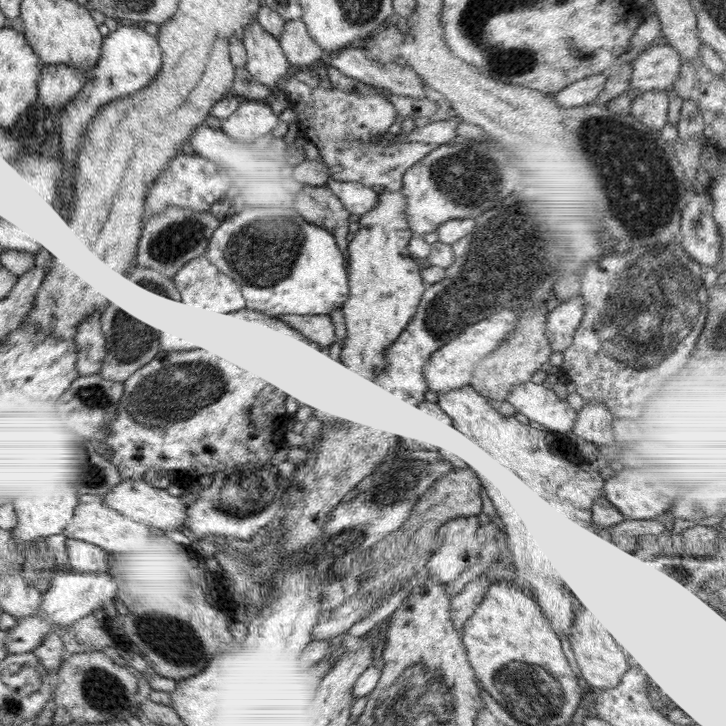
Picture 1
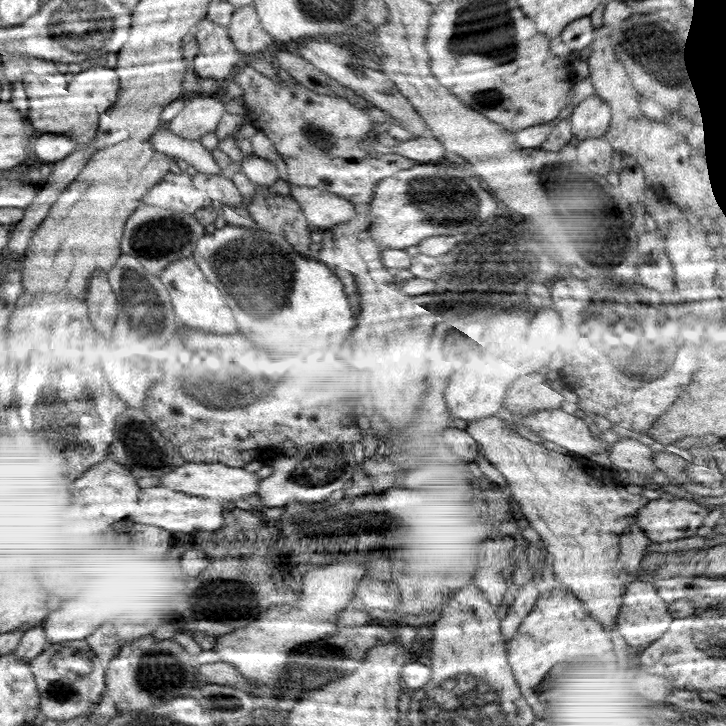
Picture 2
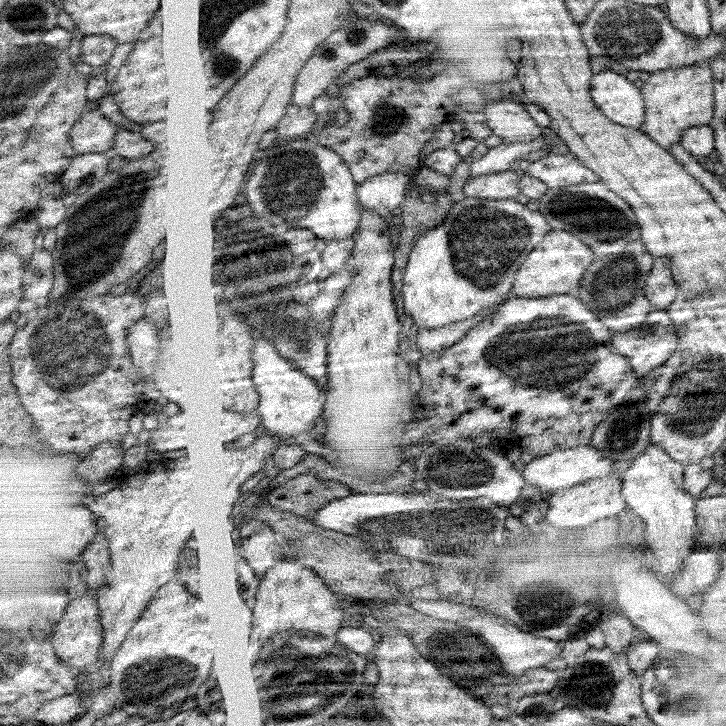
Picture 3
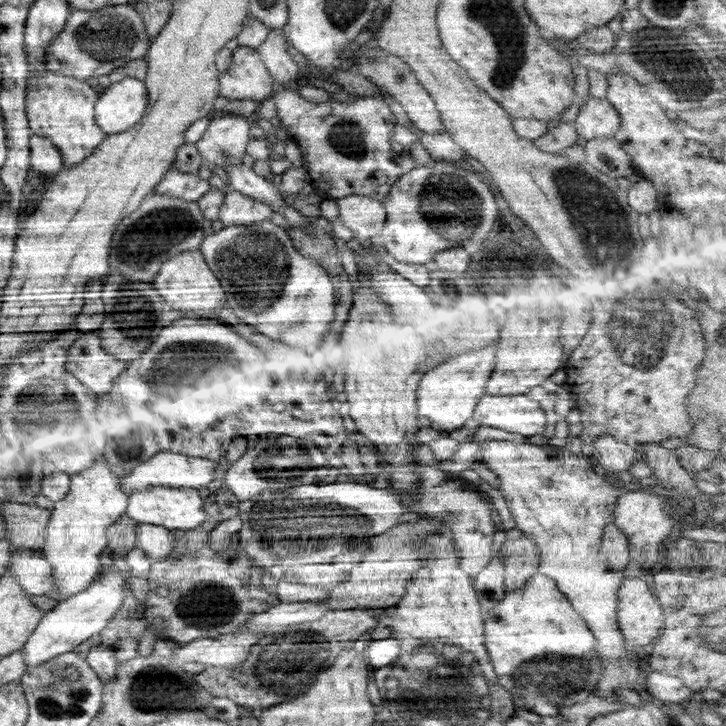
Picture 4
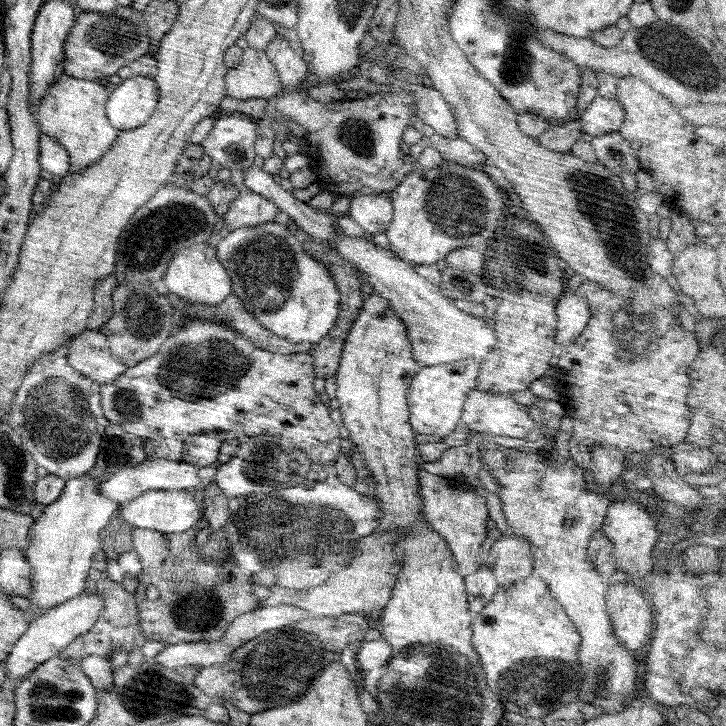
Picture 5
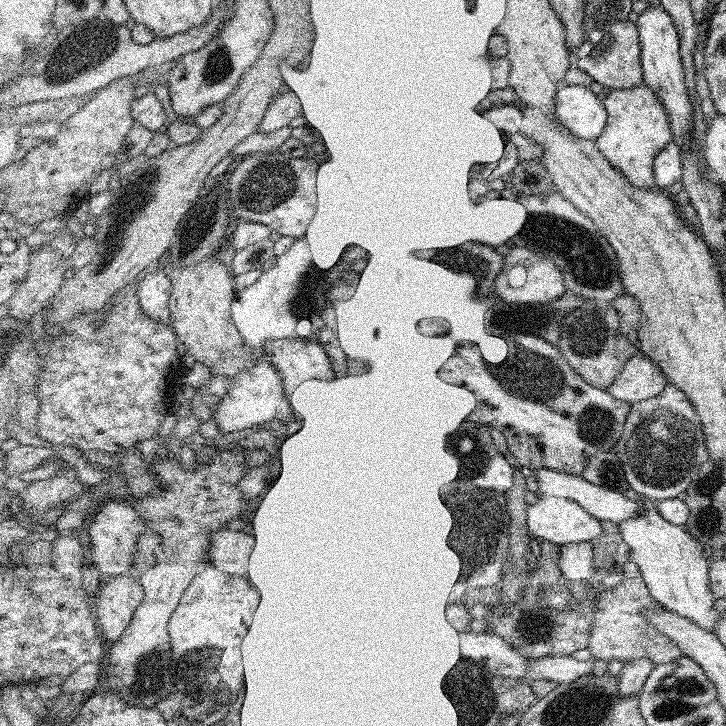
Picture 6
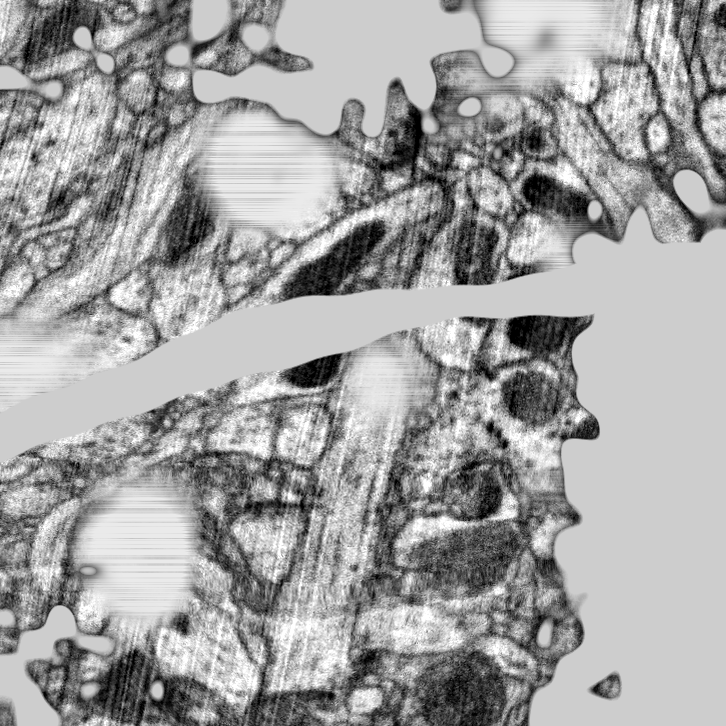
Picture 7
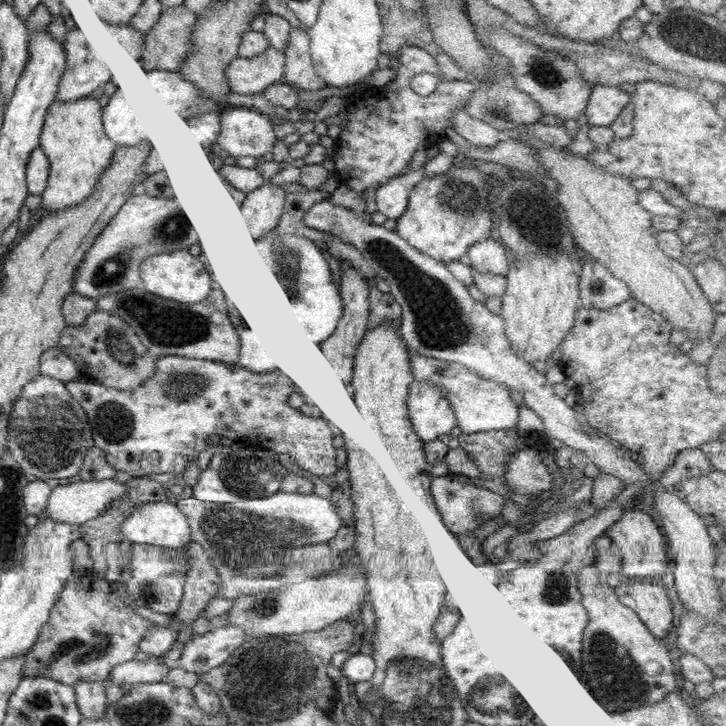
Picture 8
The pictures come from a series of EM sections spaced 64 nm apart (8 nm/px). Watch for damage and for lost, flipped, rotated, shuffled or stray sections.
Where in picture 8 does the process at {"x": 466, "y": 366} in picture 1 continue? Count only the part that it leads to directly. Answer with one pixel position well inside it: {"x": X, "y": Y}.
{"x": 430, "y": 415}

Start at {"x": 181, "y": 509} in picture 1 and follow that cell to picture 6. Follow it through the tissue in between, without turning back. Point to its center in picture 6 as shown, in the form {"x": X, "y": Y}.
{"x": 608, "y": 506}

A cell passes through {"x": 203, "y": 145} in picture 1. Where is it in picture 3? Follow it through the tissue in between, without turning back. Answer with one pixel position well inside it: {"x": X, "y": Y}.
{"x": 499, "y": 158}

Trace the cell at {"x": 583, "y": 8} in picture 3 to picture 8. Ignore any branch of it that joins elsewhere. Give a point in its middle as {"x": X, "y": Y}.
{"x": 166, "y": 45}

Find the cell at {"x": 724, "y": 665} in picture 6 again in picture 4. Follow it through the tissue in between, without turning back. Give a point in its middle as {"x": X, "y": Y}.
{"x": 75, "y": 619}

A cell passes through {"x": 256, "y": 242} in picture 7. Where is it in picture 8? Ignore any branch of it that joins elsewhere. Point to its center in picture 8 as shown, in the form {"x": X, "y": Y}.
{"x": 487, "y": 256}

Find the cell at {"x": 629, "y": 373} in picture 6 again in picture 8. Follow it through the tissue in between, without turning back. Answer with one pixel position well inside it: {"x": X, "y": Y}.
{"x": 54, "y": 363}

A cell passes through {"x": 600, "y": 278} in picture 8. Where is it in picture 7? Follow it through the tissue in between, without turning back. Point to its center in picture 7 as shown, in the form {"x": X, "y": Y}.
{"x": 132, "y": 293}

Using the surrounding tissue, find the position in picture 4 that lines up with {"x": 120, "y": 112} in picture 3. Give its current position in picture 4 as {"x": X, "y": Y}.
{"x": 573, "y": 104}

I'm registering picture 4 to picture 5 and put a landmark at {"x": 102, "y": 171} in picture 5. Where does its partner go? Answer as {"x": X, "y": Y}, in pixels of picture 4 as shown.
{"x": 93, "y": 174}

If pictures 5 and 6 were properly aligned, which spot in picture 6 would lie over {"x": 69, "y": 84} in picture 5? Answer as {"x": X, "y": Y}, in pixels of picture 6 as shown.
{"x": 641, "y": 88}

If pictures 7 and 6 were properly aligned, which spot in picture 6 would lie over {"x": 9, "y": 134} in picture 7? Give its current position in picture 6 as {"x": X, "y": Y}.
{"x": 33, "y": 144}

